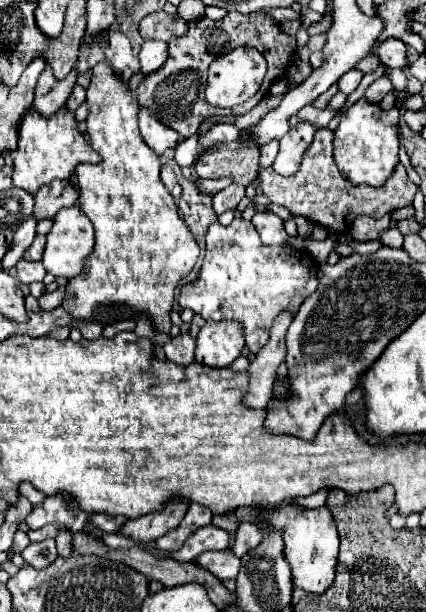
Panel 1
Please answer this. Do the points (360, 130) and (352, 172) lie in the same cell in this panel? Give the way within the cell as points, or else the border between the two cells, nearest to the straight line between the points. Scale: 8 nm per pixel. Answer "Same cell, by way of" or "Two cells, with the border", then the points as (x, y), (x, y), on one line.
Same cell, by way of (360, 152)

